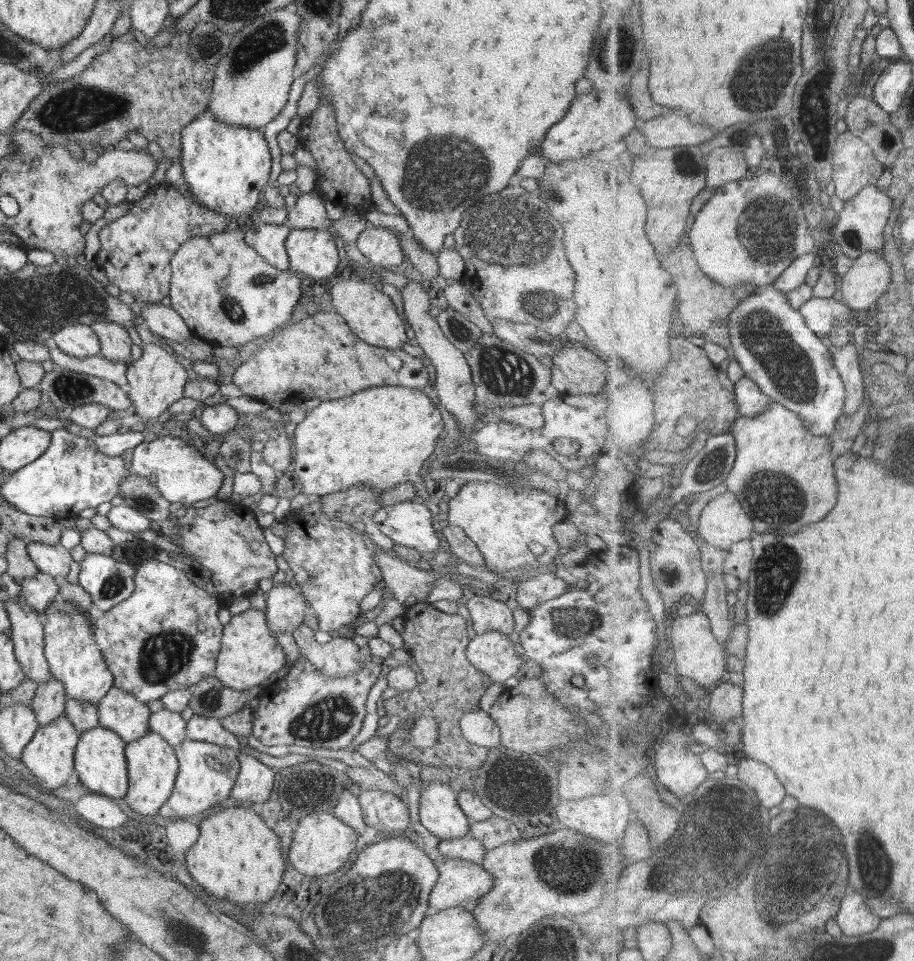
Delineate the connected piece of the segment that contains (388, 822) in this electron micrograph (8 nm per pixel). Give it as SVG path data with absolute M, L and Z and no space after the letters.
M364 789L357 797L363 812L364 822L368 826L376 828L380 832L380 836L400 834L410 825L408 804L396 796L396 793Z

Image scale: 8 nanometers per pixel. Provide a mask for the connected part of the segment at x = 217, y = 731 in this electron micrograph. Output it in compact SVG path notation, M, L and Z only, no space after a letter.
M193 714L187 721L185 731L188 739L227 746L240 753L241 745L236 735L228 732L217 718Z

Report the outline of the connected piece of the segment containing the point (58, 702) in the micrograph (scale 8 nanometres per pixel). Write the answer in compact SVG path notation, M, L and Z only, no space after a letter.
M54 676L37 686L31 707L36 713L39 726L47 725L65 712L66 698L64 683Z

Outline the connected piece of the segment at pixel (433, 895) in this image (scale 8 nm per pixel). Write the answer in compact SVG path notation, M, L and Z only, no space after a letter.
M440 853L436 856L439 872L437 883L429 894L429 911L437 912L458 905L465 906L489 892L493 874L481 863L454 858Z

